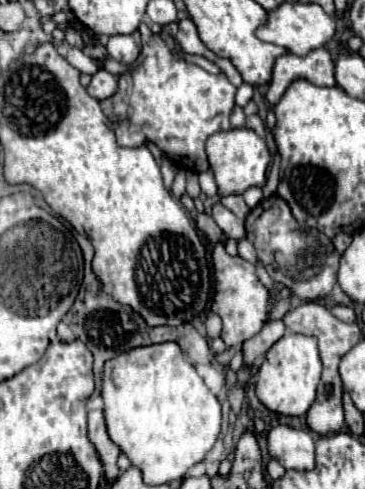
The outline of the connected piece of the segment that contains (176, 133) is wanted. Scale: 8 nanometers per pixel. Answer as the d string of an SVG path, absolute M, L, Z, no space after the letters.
M146 23L140 25L140 37L142 51L132 71L118 78L116 95L102 101L104 113L116 123L118 143L122 147L140 147L145 140L151 140L180 169L208 171L204 143L210 133L232 129L228 119L234 107L236 87L224 73L212 75L196 64L174 57L162 37L152 33Z

